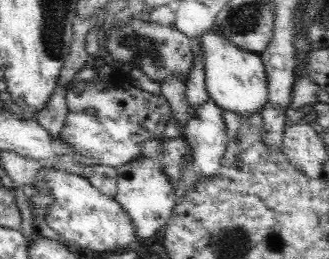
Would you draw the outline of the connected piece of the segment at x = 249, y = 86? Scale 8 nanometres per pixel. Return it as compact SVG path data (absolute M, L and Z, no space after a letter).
M213 22L197 40L203 53L203 70L211 101L218 107L237 114L253 114L259 106L268 102L268 78L259 52L249 52L233 44L220 33L216 22Z

